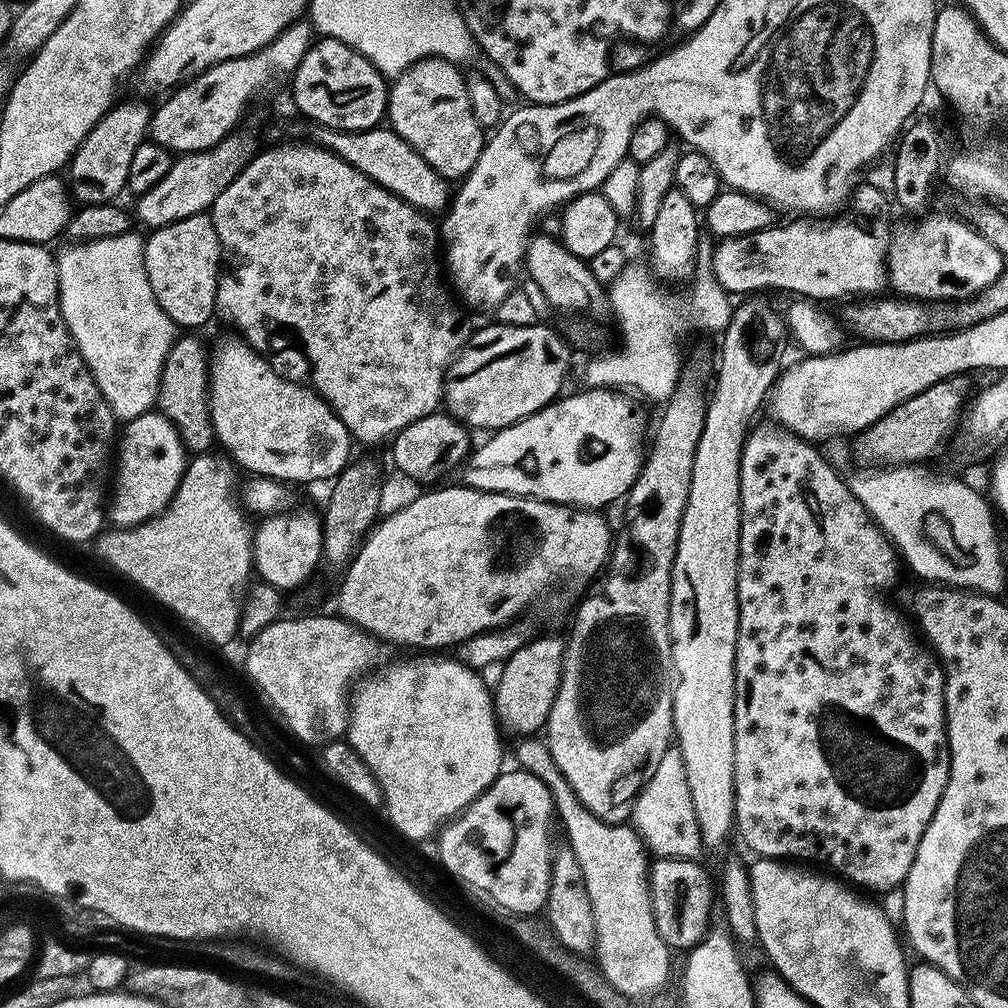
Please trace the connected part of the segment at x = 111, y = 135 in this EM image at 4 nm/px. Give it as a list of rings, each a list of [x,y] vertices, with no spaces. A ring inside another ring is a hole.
[[[128,100],[125,104],[117,103],[86,134],[86,138],[72,155],[66,172],[72,175],[70,192],[81,205],[106,204],[117,199],[116,195],[127,189],[127,174],[134,152],[146,140],[153,109],[139,104],[136,100]]]

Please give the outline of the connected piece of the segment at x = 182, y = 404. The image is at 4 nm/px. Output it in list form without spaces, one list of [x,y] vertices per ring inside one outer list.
[[[184,334],[184,337],[181,335],[174,340],[162,366],[160,388],[155,401],[160,415],[173,424],[185,449],[192,454],[213,451],[217,443],[216,432],[212,429],[212,415],[208,409],[210,352],[196,336],[199,335]]]

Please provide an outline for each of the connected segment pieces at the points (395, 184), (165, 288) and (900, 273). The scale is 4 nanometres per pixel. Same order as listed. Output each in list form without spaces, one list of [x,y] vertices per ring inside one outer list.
[[[319,126],[311,130],[311,139],[321,148],[328,148],[334,154],[338,154],[338,158],[362,170],[362,174],[366,174],[374,182],[378,182],[378,186],[382,186],[387,192],[393,192],[410,206],[420,209],[425,214],[440,214],[449,207],[449,181],[440,176],[438,170],[434,170],[434,166],[430,166],[430,162],[422,158],[420,151],[411,148],[391,127],[377,126],[364,132],[336,132],[333,128]]]
[[[211,215],[174,221],[155,229],[151,235],[143,243],[145,270],[154,298],[175,325],[184,330],[200,330],[196,328],[217,311],[216,287],[222,271],[222,249]]]
[[[940,212],[934,213],[933,216],[928,216],[928,217],[927,216],[928,215],[925,215],[923,218],[920,218],[920,219],[925,218],[925,220],[920,220],[917,222],[917,224],[900,224],[897,226],[896,229],[893,230],[893,232],[890,232],[890,243],[888,245],[888,259],[886,261],[886,280],[887,283],[889,284],[889,287],[890,288],[893,287],[897,291],[895,292],[897,295],[900,295],[901,297],[907,299],[926,300],[929,302],[959,302],[961,300],[968,300],[970,297],[977,296],[982,290],[986,288],[986,286],[990,286],[991,282],[997,280],[997,278],[1000,277],[1000,275],[1003,274],[1003,272],[1006,270],[1006,259],[1004,258],[1004,256],[1000,254],[998,250],[995,249],[994,245],[992,245],[989,241],[987,241],[982,234],[976,232],[976,230],[972,227],[972,225],[968,223],[965,219],[962,219],[963,220],[962,221],[952,216],[943,216],[943,214]]]

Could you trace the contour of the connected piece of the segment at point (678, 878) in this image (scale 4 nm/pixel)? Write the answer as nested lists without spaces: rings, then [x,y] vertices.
[[[659,857],[649,867],[648,886],[655,926],[671,951],[682,952],[695,948],[709,931],[714,886],[697,861]]]

